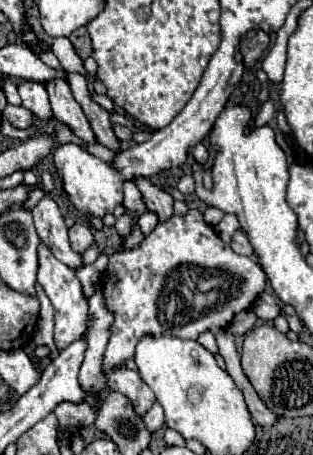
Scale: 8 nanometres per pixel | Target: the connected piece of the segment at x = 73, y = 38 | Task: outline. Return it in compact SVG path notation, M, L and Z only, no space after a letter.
M86 28L74 30L74 32L70 34L70 42L72 42L76 54L78 54L82 60L90 58L90 54L92 54L92 42L90 42L90 36L88 36Z

